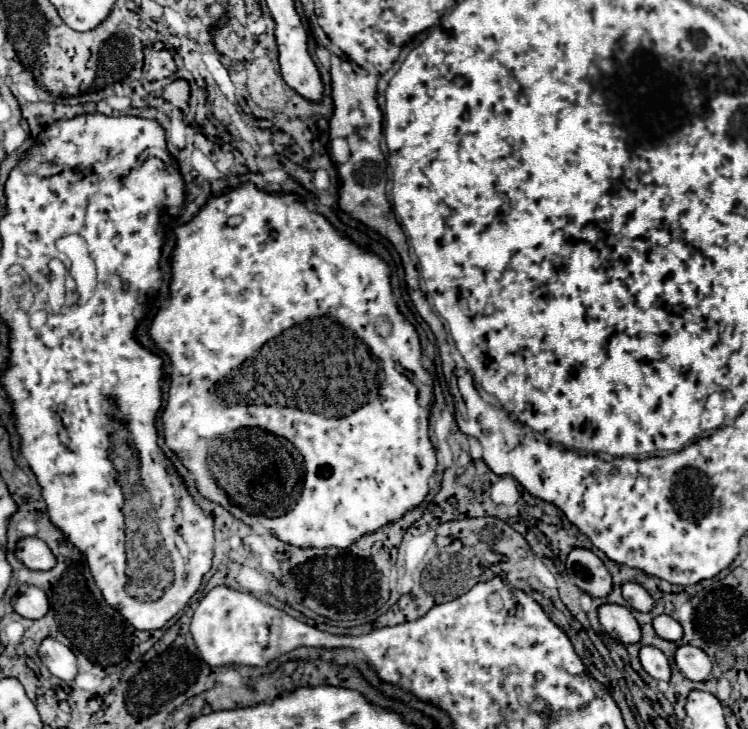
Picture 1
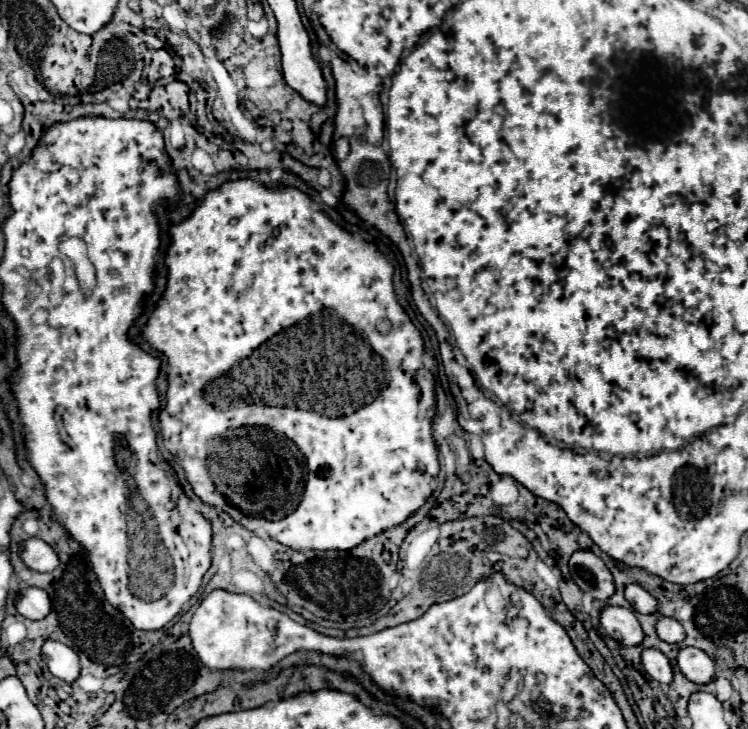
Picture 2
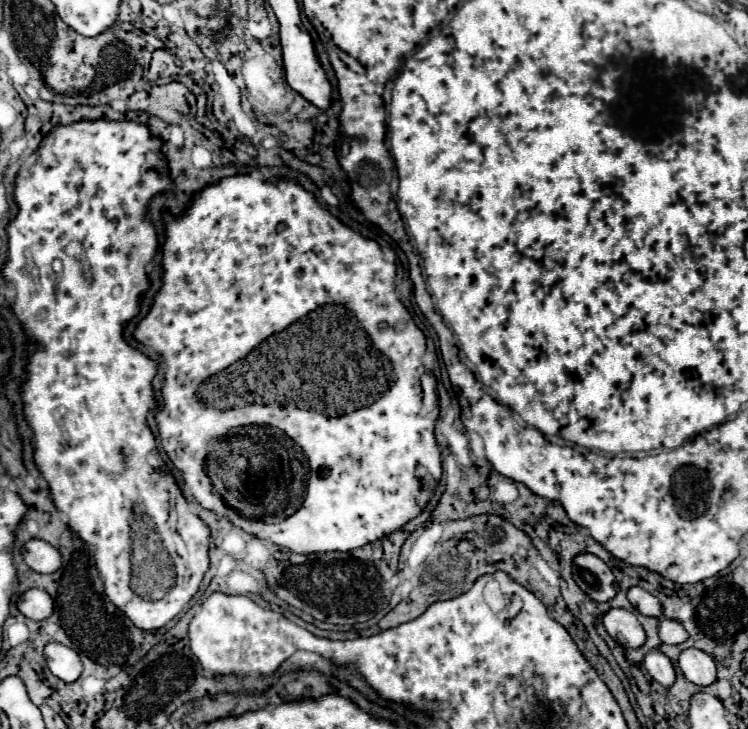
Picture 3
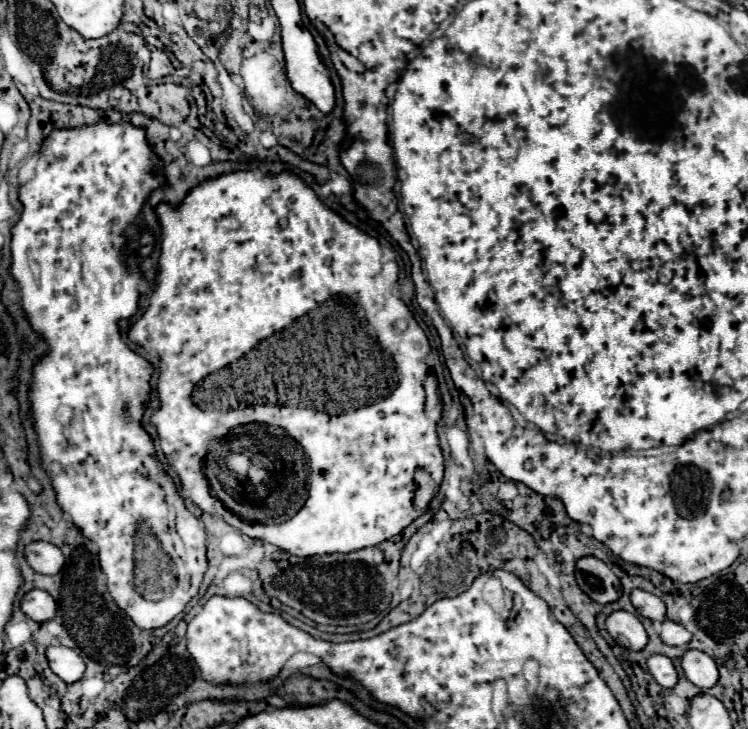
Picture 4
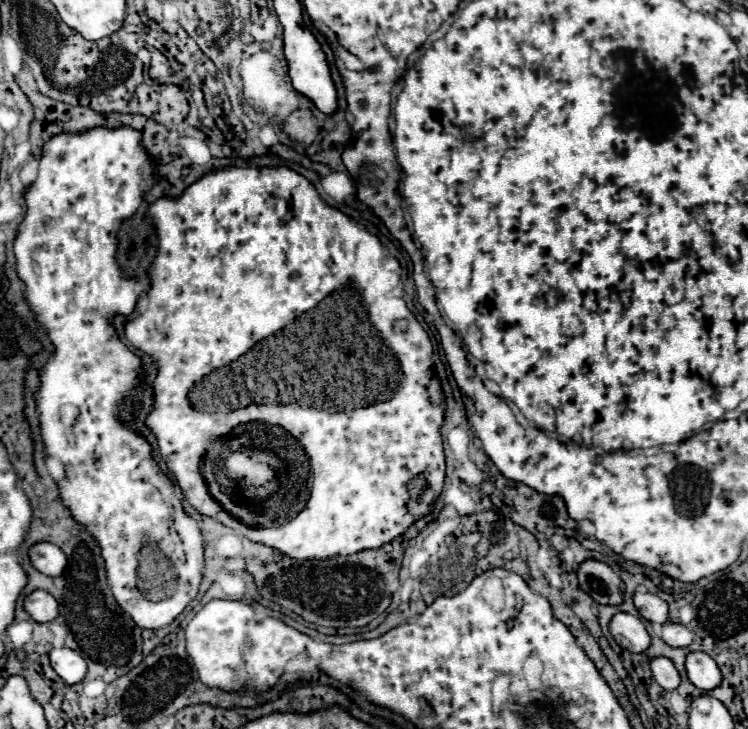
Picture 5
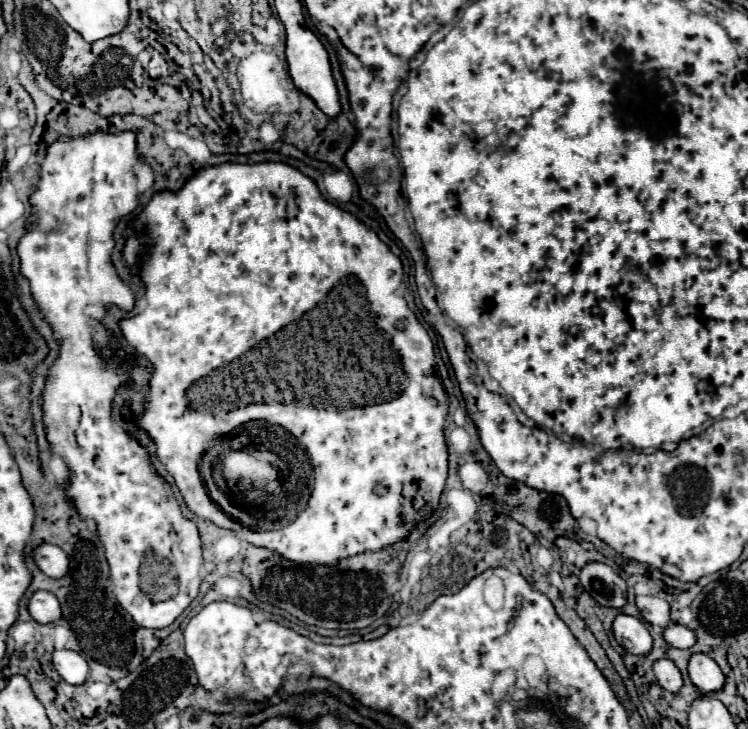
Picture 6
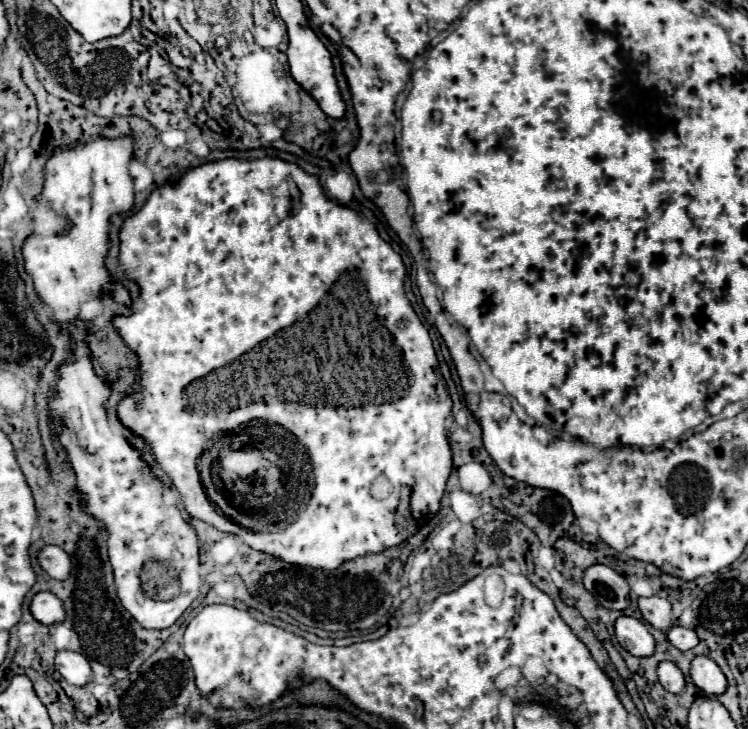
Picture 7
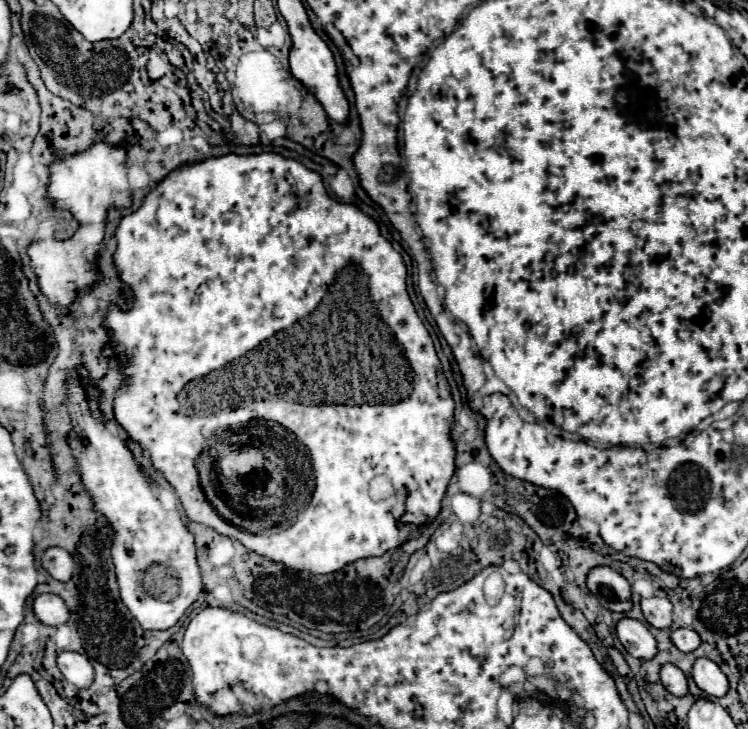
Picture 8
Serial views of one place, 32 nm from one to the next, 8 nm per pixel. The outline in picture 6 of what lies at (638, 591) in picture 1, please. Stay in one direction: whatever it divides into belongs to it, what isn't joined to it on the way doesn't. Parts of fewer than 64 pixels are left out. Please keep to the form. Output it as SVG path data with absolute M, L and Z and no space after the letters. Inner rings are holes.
M638 596L636 606L646 622L658 628L666 628L670 620L670 604L658 596Z

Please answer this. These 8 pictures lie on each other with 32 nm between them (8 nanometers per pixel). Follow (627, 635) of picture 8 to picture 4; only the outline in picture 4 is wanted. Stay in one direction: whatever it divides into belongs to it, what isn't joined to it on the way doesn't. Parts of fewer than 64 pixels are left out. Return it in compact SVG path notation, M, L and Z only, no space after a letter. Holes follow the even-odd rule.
M618 610L614 614L608 616L606 620L606 628L610 632L610 636L616 640L618 646L628 648L628 650L642 650L648 644L648 634L642 626L642 622L638 620L638 616Z

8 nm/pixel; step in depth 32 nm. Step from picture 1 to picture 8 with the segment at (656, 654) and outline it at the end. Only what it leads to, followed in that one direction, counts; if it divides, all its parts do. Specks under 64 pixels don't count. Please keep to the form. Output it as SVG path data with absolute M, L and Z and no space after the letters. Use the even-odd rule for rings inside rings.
M666 664L660 670L660 678L664 688L674 694L674 696L686 696L688 694L688 680L684 676L684 672L680 668L676 668L674 664Z

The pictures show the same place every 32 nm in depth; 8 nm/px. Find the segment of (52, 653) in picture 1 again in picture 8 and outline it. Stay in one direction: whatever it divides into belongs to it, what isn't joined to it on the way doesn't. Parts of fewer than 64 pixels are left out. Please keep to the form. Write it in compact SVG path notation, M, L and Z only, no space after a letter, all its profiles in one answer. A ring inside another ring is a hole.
M62 652L58 656L58 668L64 674L64 678L78 686L78 688L90 688L90 684L94 682L94 668L88 662L86 656L78 654L78 652Z

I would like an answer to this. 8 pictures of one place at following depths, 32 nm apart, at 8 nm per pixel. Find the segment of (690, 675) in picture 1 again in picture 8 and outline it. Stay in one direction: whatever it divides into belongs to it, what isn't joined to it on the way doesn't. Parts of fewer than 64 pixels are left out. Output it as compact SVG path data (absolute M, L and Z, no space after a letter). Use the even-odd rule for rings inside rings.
M708 658L696 660L692 676L694 676L694 682L698 684L698 688L714 698L722 698L730 690L726 674L720 670L720 666L716 662L712 662Z

